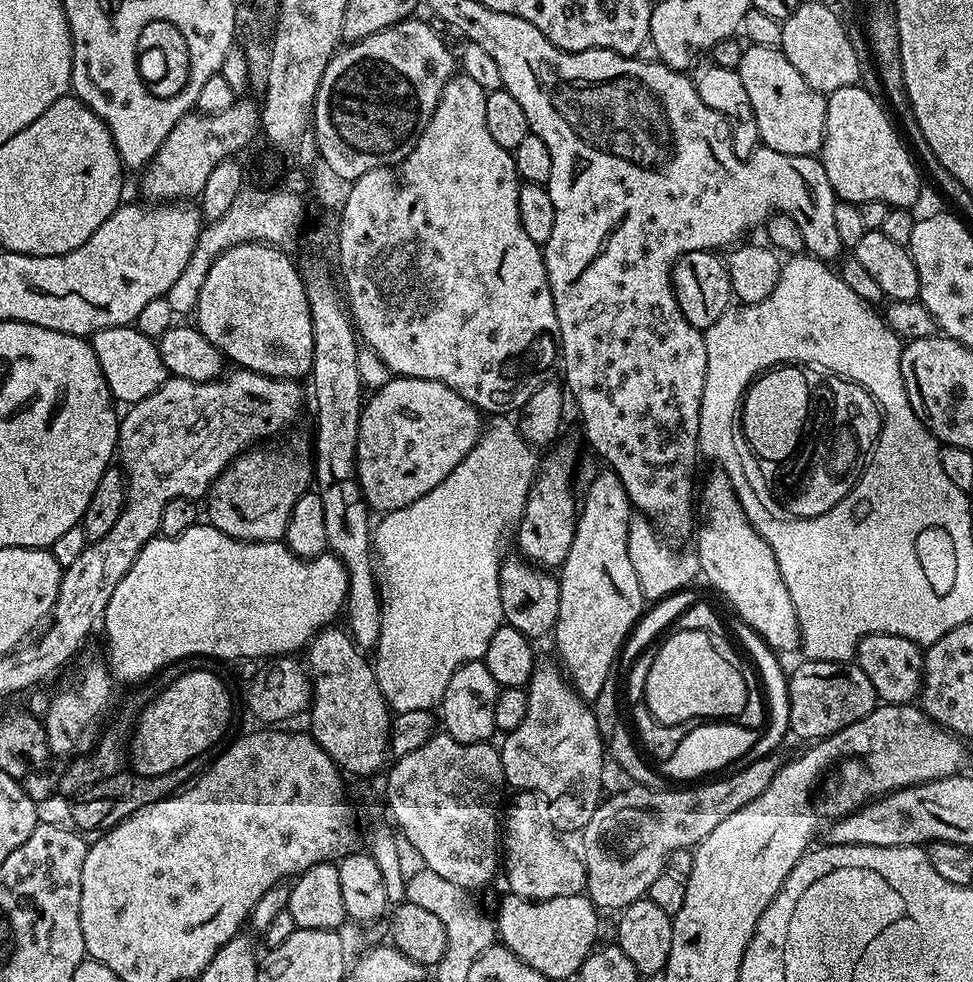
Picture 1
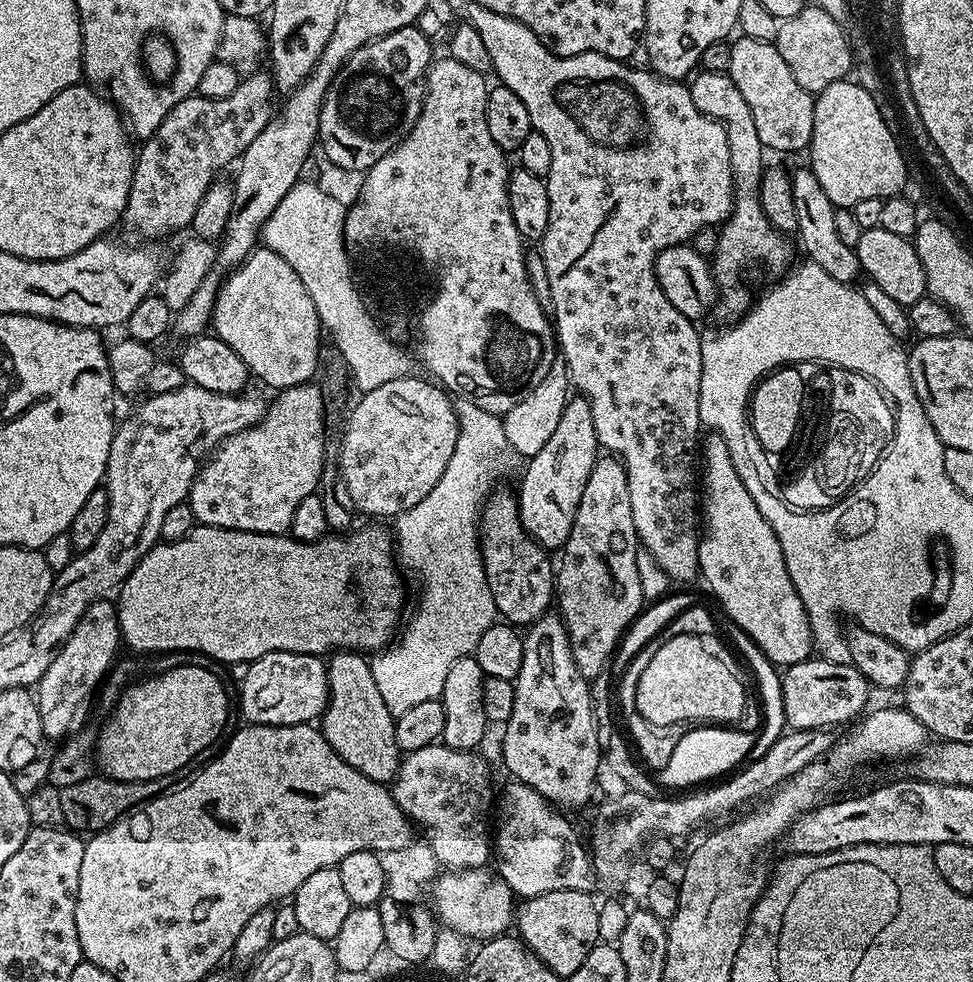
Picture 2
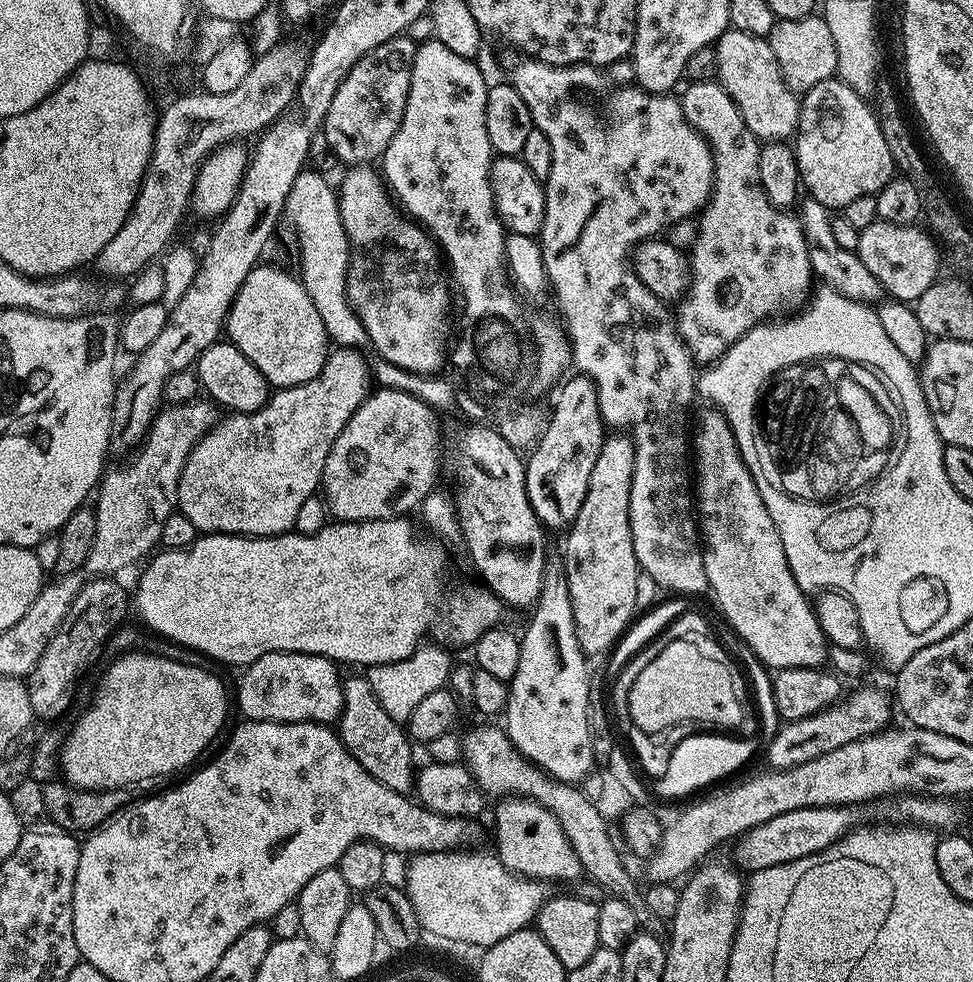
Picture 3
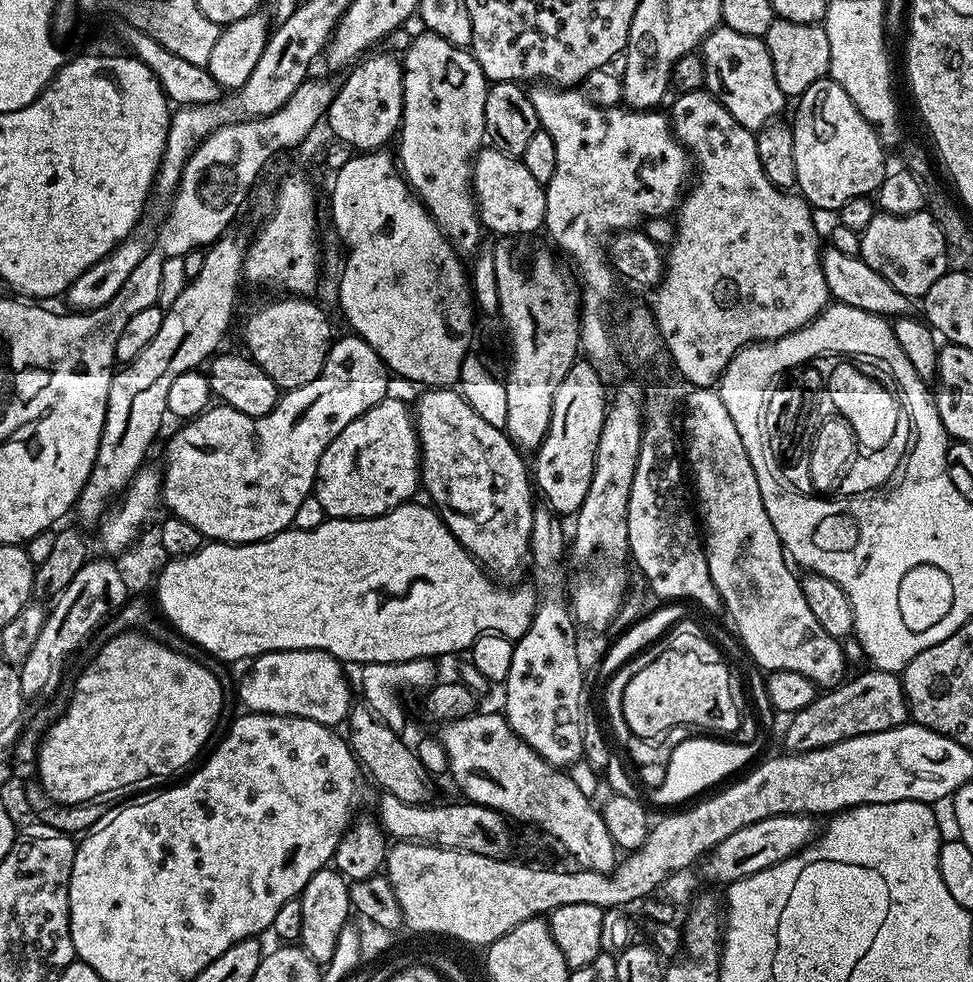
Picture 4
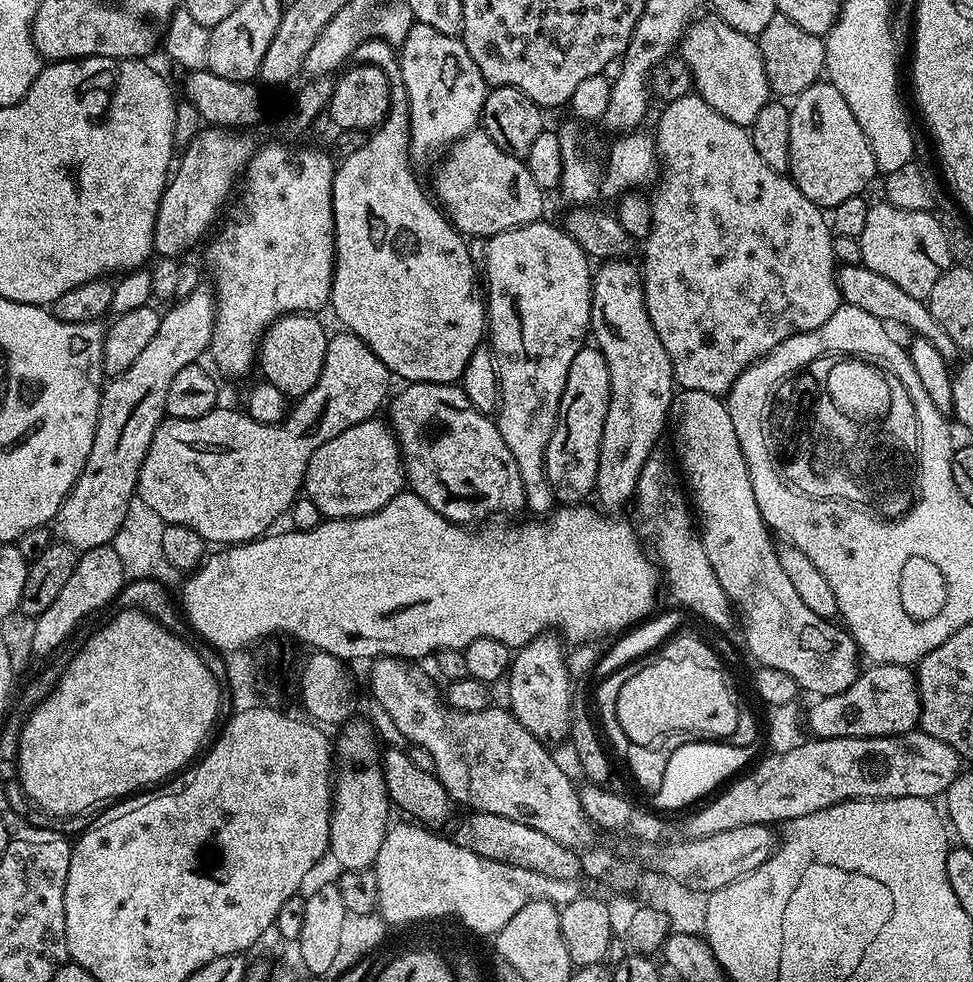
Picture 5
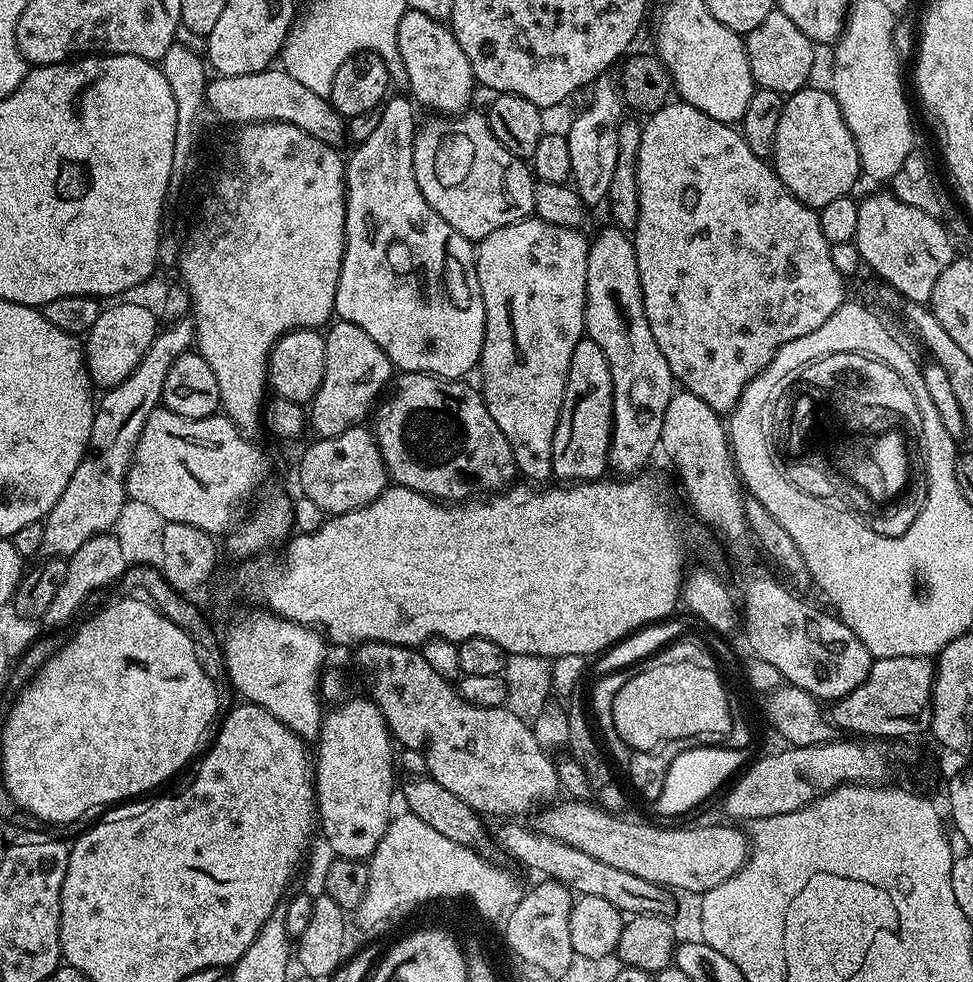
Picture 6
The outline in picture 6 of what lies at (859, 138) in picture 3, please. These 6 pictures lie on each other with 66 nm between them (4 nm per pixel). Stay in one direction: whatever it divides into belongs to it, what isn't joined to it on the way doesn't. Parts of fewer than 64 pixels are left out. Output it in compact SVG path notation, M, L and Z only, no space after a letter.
M812 87L799 88L785 99L770 163L794 198L818 210L826 202L834 202L834 198L849 195L862 171L858 146L838 102L831 91Z

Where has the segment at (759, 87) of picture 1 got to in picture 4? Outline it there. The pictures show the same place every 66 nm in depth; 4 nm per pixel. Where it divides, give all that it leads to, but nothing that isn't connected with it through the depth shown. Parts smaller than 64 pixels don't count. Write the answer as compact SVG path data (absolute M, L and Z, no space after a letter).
M717 26L704 39L702 55L706 62L704 88L716 96L742 126L755 134L779 117L776 115L783 110L786 97L782 90L778 90L774 62L770 62L770 50L761 37L738 34L738 30Z

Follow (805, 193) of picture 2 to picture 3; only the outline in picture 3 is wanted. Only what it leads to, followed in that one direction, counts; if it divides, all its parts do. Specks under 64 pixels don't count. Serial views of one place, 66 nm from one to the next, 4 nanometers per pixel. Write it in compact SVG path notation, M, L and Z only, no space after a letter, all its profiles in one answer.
M811 198L805 199L805 201L804 209L802 209L802 204L798 215L801 224L804 225L804 237L815 279L823 287L842 294L842 298L850 298L859 304L872 306L885 299L884 287L880 285L878 278L874 278L874 274L870 274L870 270L866 270L866 266L860 261L859 256L855 252L838 246L838 242L834 238L832 221L829 219L829 209L824 208L819 202Z

